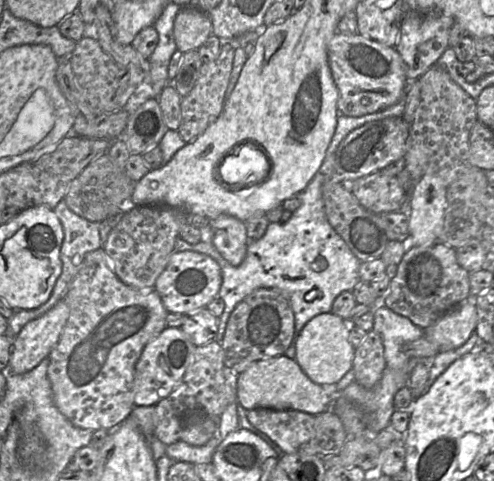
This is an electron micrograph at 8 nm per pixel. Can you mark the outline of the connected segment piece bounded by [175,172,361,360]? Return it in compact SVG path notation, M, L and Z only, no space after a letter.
M317 172L301 192L301 205L292 213L290 220L269 223L263 237L249 242L246 257L237 267L230 265L212 243L200 241L189 244L181 238L177 239L175 251L205 254L221 268L222 284L218 296L223 299L225 309L218 318L218 331L214 340L222 341L231 313L245 297L258 288L278 288L289 300L294 313L294 338L284 355L295 360L297 338L304 326L315 316L331 312L335 298L344 291L351 291L361 281L361 262L326 217L322 197L324 182L324 176Z

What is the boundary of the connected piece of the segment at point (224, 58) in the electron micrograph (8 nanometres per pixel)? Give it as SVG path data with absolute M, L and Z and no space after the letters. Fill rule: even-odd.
M222 42L220 54L212 62L202 64L199 77L191 92L181 100L181 122L178 132L190 143L200 136L220 116L232 72L235 48L233 42Z

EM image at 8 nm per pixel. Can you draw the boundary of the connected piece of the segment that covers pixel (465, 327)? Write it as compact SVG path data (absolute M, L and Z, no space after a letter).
M470 295L423 330L426 337L437 347L438 351L445 352L463 345L475 332L476 326L475 299Z

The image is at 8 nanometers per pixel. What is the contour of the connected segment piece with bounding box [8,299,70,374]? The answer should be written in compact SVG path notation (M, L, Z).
M64 299L41 317L28 322L14 338L8 371L24 374L49 357L57 345L69 317Z

